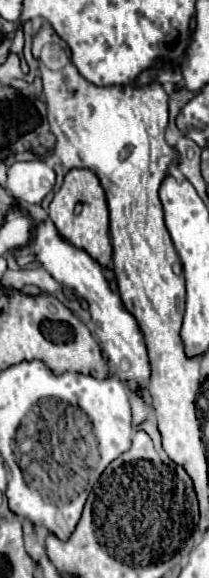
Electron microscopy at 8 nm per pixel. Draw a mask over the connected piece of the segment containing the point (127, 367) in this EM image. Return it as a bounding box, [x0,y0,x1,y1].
[33,221,151,425]

